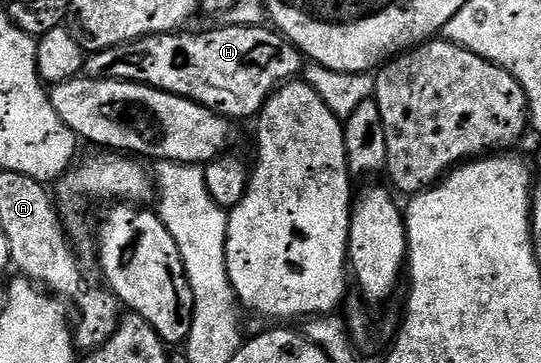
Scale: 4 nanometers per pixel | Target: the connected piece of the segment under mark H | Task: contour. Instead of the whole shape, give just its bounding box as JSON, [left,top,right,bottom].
[84,24,304,122]

